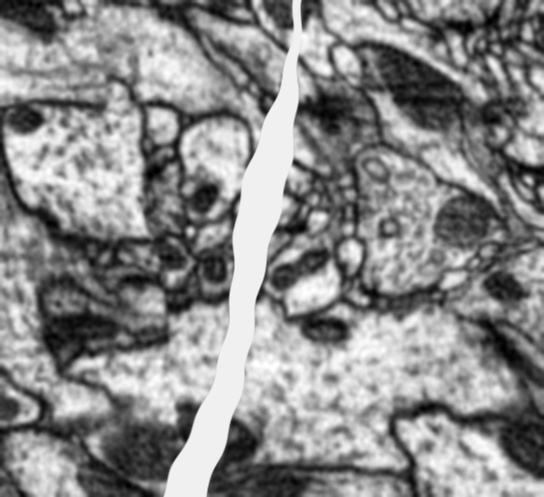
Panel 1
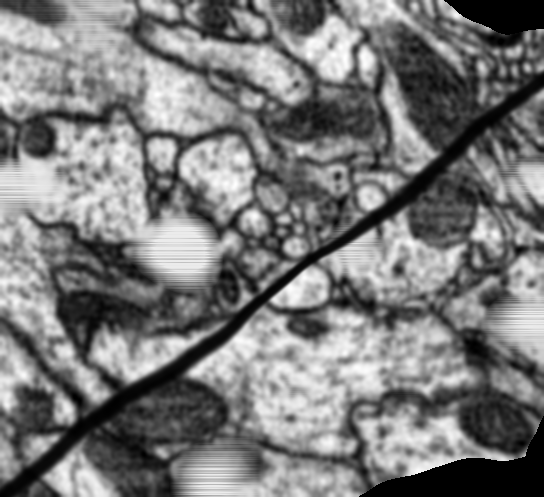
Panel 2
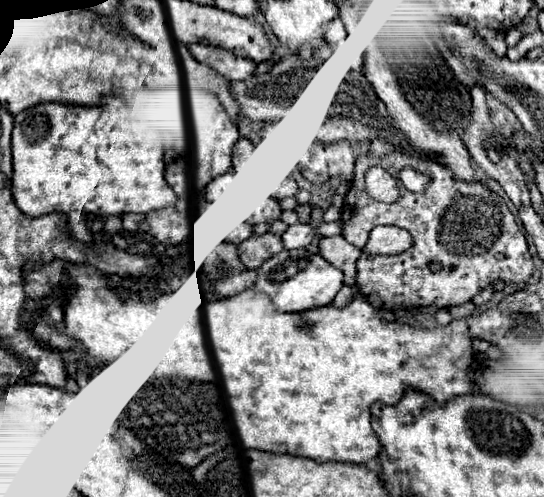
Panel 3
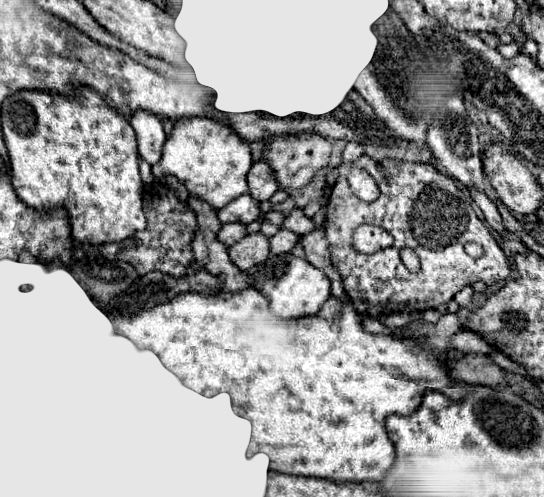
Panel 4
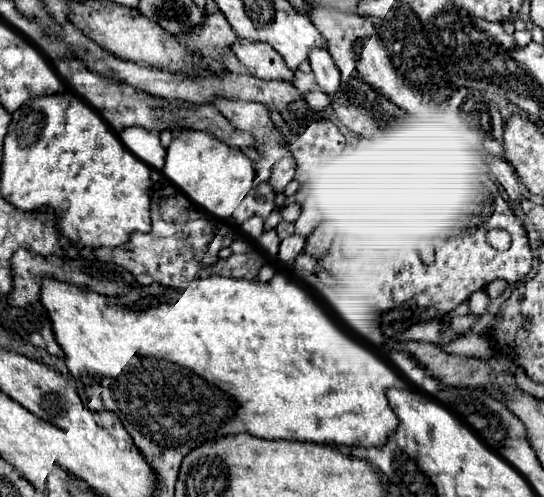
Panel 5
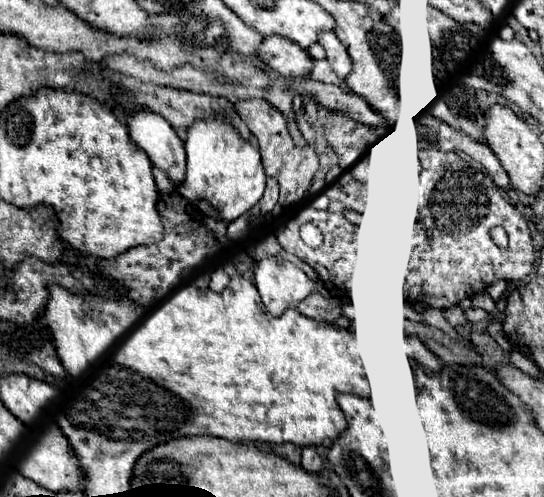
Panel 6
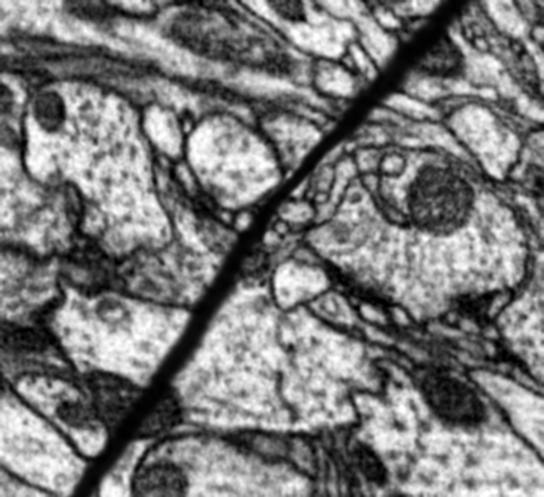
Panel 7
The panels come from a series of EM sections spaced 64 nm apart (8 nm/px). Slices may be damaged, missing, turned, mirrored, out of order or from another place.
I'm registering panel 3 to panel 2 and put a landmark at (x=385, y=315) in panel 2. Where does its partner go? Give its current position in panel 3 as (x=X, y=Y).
(x=393, y=315)

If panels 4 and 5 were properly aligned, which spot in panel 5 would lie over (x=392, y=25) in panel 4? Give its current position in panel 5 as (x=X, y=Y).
(x=411, y=19)

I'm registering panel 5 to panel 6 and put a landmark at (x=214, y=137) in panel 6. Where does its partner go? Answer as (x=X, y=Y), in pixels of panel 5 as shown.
(x=200, y=142)

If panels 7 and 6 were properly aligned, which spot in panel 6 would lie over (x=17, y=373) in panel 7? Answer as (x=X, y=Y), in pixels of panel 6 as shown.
(x=9, y=377)

